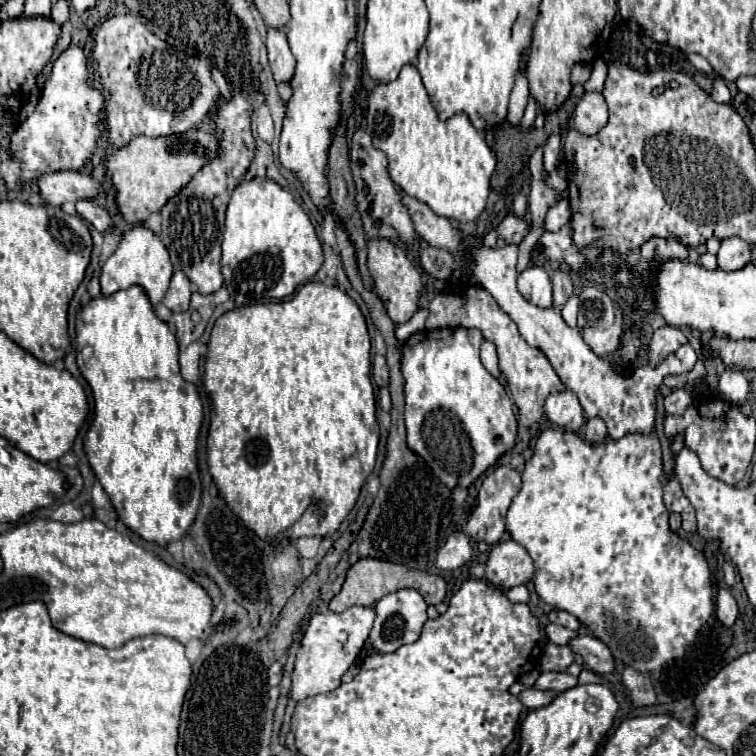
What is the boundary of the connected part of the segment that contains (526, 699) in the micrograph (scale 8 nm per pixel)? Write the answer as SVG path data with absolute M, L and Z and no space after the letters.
M526 689L518 695L520 703L528 709L536 709L536 707L542 707L546 703L550 703L550 699L554 699L554 691L536 691L536 689Z

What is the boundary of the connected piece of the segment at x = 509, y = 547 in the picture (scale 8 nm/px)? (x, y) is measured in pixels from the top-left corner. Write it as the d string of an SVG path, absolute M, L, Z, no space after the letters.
M514 539L500 541L490 549L486 561L486 579L496 587L516 587L526 585L534 577L534 563L528 551Z

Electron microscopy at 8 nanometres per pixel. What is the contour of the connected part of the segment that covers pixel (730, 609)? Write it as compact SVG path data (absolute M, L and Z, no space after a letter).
M720 589L718 597L716 597L716 617L726 627L732 627L738 617L736 599L732 597L732 593L728 589Z

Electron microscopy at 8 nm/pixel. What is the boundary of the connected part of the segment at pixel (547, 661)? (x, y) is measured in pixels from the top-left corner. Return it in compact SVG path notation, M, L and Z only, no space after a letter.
M554 643L544 645L540 669L544 669L544 671L566 671L566 667L572 663L574 663L574 653L568 645L564 645L564 647L554 645Z

